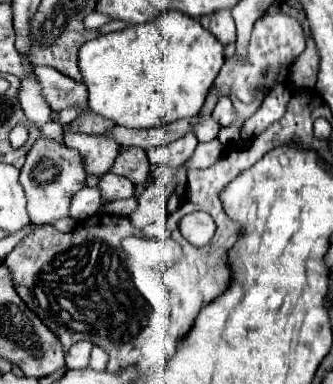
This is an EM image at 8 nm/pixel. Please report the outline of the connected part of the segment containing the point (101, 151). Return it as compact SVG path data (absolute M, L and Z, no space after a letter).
M62 124L62 130L64 130L66 146L80 152L88 174L102 176L112 168L112 164L120 152L120 146L114 138L80 134L80 132L74 132L70 128L70 124Z

